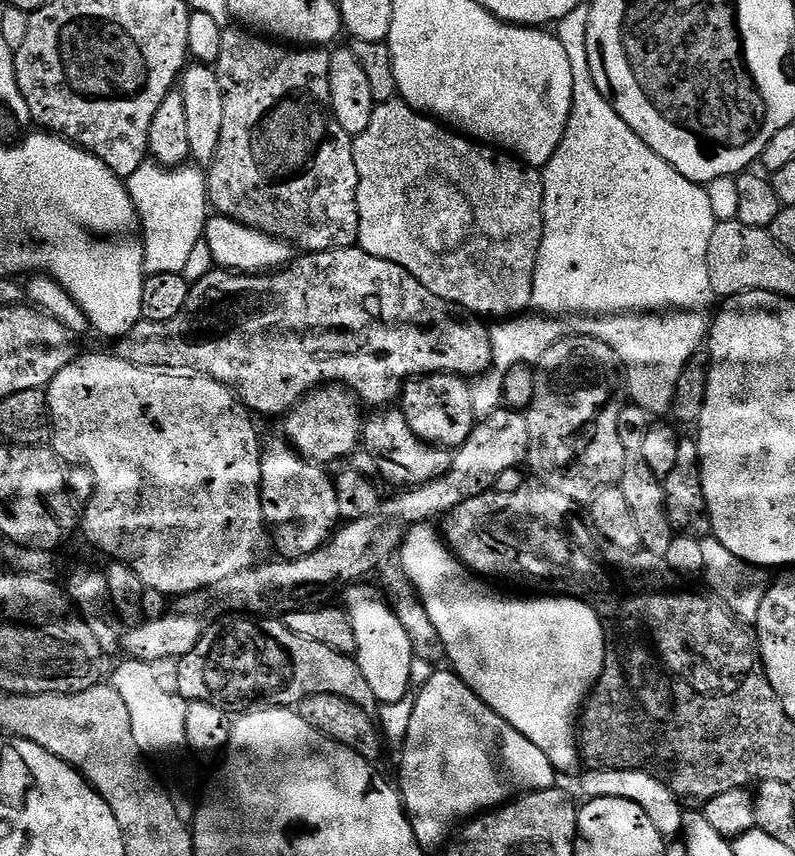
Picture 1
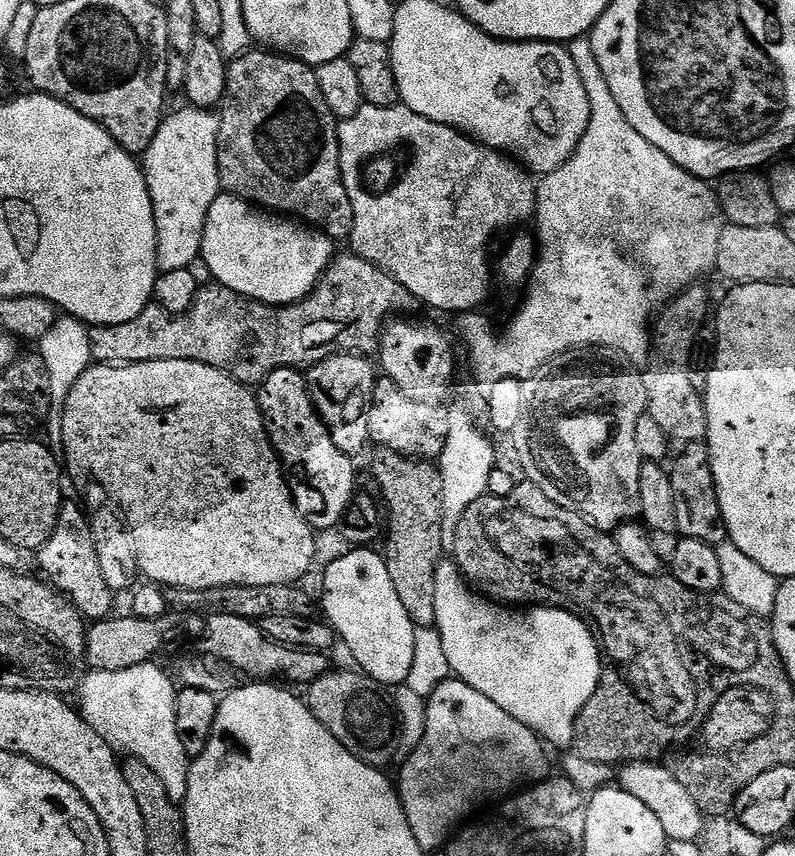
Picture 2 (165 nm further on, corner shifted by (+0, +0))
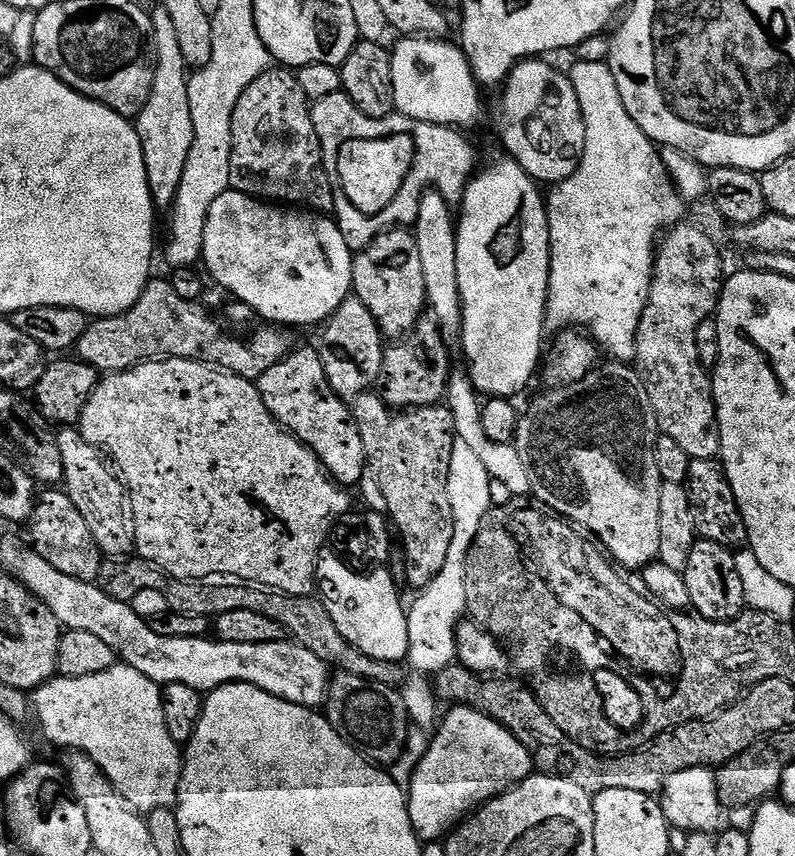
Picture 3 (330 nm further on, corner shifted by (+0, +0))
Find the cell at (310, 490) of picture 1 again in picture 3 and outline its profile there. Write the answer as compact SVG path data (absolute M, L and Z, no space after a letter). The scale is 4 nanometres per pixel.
M315 347L300 348L289 352L284 360L279 360L266 374L255 381L255 386L262 394L262 402L266 402L266 410L279 422L280 426L297 436L303 444L320 460L325 473L335 480L337 485L356 484L363 476L366 476L364 463L364 447L362 446L362 434L358 434L356 420L352 416L349 401L344 400L330 386L326 378L326 370L322 370L322 358Z

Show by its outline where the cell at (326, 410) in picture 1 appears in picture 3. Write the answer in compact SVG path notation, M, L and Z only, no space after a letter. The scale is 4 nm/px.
M355 298L344 300L338 311L323 325L322 331L324 337L318 343L322 370L326 370L326 378L337 394L351 402L379 381L385 337L380 335L374 314L370 314L370 310L366 310L366 306Z

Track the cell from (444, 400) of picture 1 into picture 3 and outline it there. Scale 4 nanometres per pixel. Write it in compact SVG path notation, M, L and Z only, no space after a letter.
M407 227L383 232L374 238L374 242L370 242L370 246L355 253L352 292L355 299L360 300L370 314L374 314L381 336L399 338L412 331L420 317L425 315L428 295L426 277L422 275L422 258L418 255L418 242Z

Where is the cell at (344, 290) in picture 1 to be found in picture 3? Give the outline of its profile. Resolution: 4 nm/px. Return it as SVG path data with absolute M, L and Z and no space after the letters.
M149 279L144 292L138 298L138 302L130 310L126 310L117 316L101 316L89 323L86 334L77 342L74 349L79 359L85 360L90 366L94 366L101 374L113 372L125 372L134 366L138 366L145 360L199 360L202 364L213 365L223 371L232 372L235 376L241 376L250 381L257 381L270 366L274 366L279 360L284 360L289 352L293 351L291 331L280 326L260 326L249 340L239 340L236 336L227 336L220 329L220 324L203 308L203 303L193 302L186 298L178 298L174 294L174 286L171 279Z

